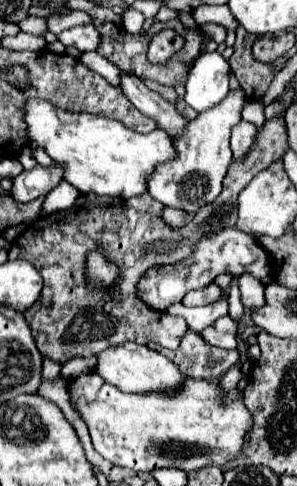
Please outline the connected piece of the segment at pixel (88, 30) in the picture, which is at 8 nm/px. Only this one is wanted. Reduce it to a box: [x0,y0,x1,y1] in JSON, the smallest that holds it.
[59,24,101,52]

